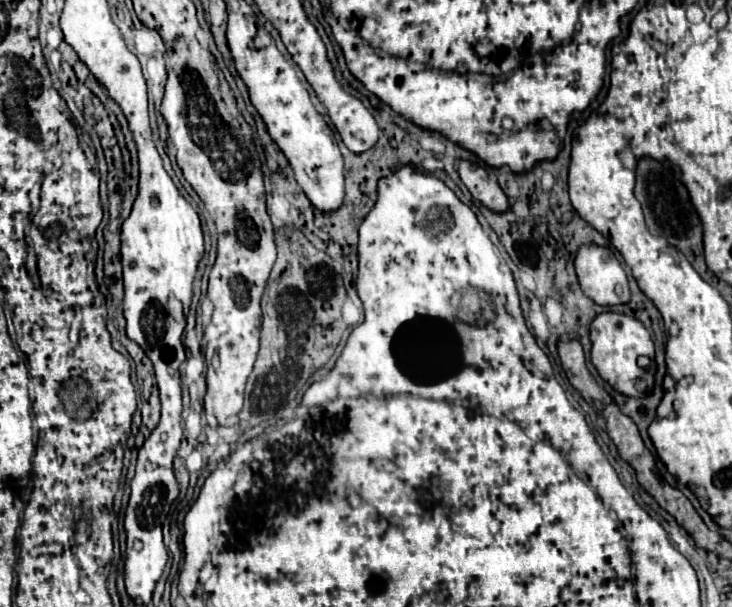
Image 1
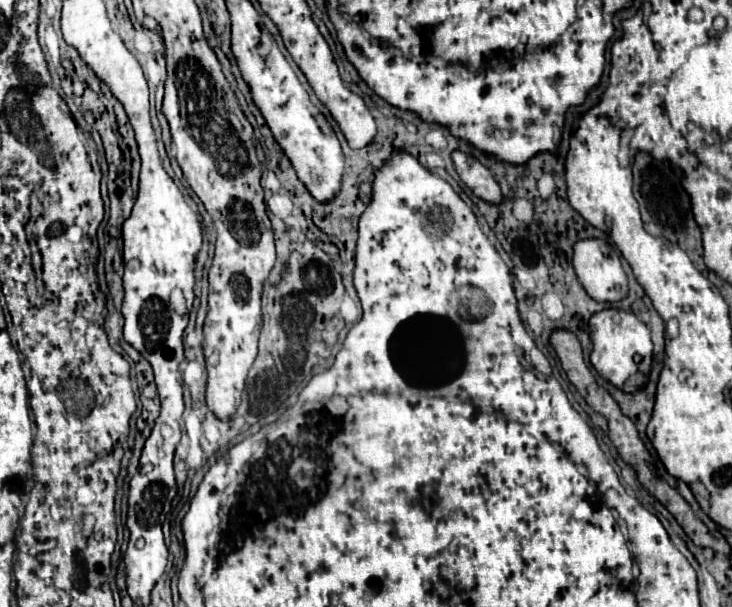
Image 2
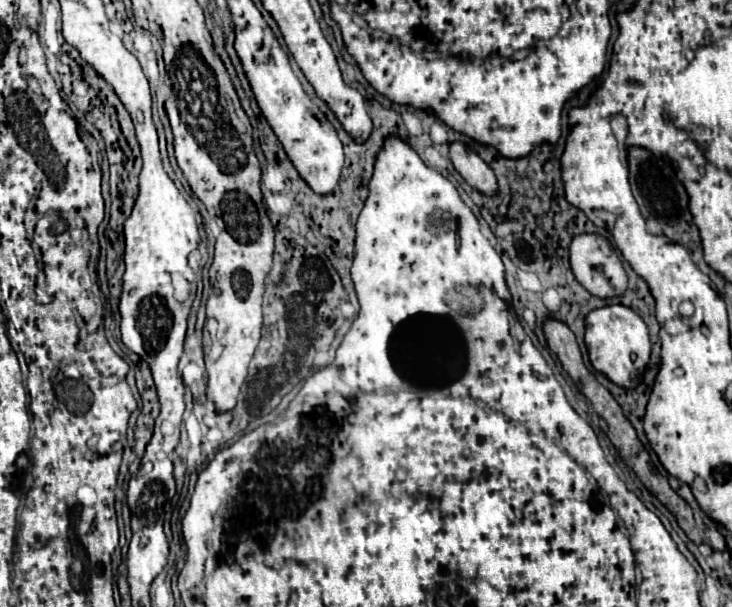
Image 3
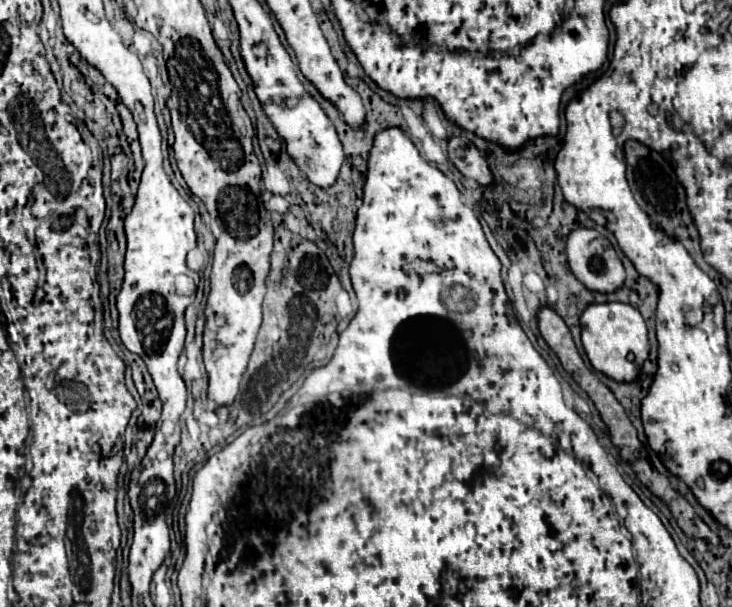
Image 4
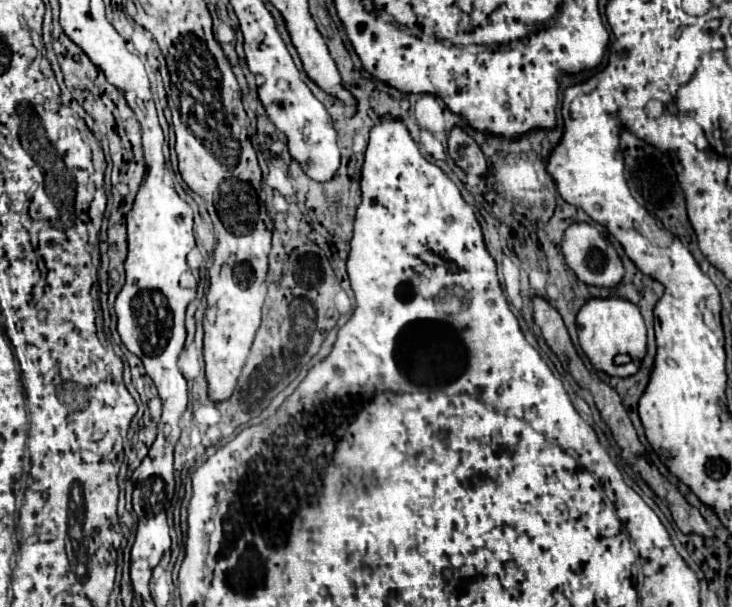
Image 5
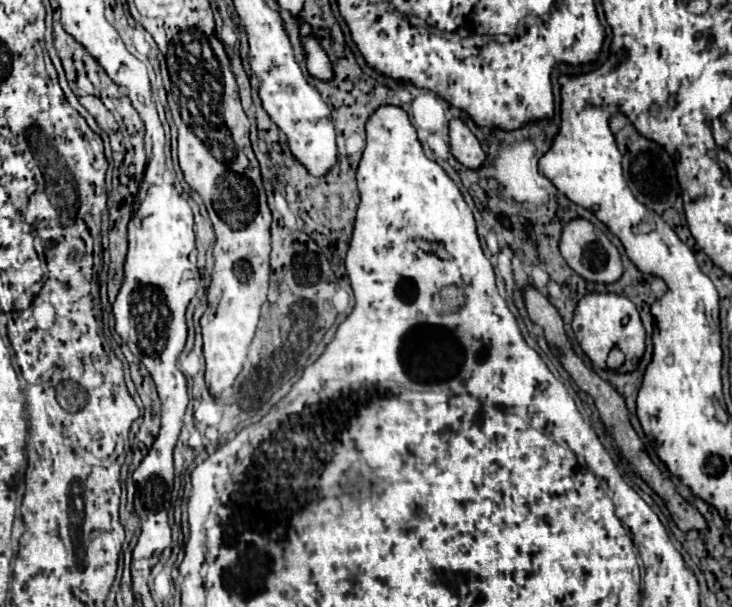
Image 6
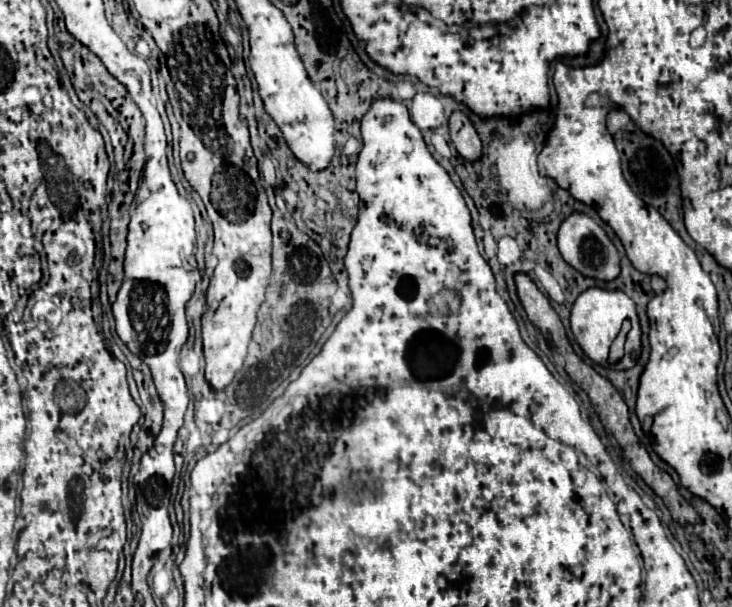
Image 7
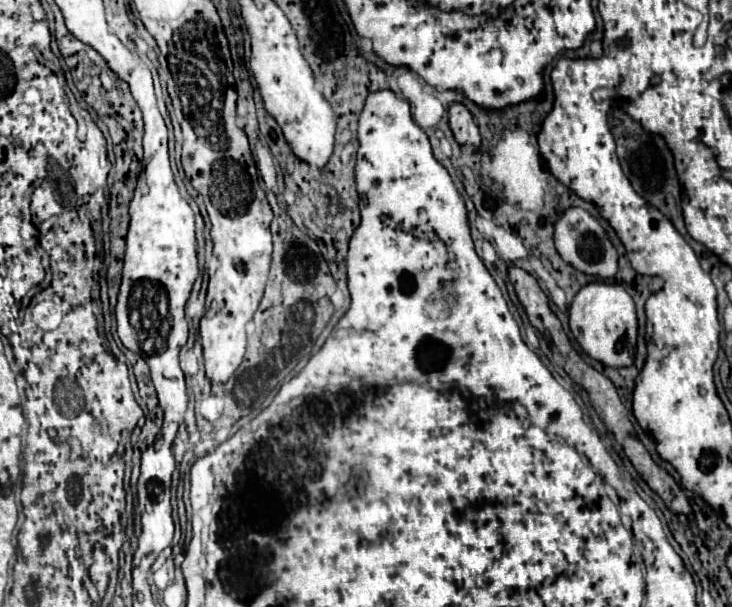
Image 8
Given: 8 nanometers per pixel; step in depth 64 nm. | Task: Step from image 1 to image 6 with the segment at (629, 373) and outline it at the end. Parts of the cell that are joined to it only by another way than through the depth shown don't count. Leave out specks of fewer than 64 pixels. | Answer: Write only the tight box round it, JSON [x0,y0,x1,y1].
[572,294,646,374]

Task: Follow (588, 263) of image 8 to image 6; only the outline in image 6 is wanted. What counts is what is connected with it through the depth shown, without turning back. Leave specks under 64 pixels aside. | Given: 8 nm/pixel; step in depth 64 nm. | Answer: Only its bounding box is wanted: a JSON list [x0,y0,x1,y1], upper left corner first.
[560,218,622,284]

